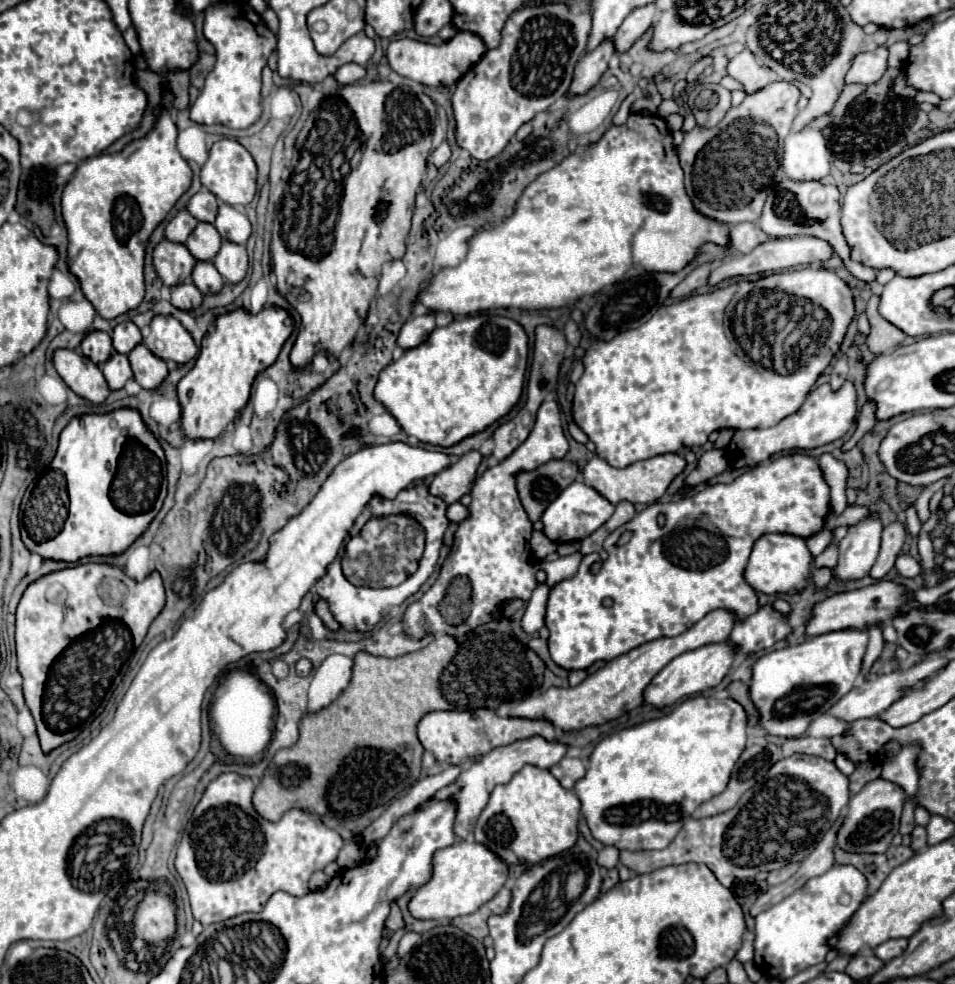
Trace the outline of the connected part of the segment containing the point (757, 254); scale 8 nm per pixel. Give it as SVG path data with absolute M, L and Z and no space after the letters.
M793 236L793 238L775 238L759 244L753 252L745 256L733 256L729 260L713 264L709 284L715 286L727 278L733 276L749 276L749 274L765 274L765 272L775 272L775 270L787 270L793 266L803 266L803 264L823 264L829 256L833 254L833 248L829 242L813 236Z

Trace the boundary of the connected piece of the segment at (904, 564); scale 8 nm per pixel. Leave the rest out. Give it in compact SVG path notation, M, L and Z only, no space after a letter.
M899 556L895 562L895 568L899 570L901 576L905 578L915 578L917 574L921 574L921 564L919 560L911 558L911 556Z

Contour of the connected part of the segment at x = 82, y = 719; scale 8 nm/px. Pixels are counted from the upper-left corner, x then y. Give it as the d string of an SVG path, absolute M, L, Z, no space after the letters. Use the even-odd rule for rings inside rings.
M77 564L45 574L25 588L17 606L17 662L43 752L79 736L163 606L165 590L159 572L137 582L111 564ZM97 624L107 624L107 628L97 628Z

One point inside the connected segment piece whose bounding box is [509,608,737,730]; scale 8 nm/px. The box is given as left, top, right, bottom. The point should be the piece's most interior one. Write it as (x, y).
(618, 687)

